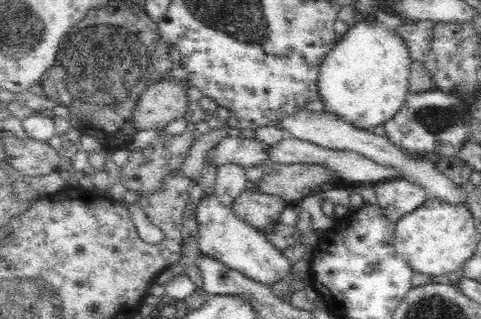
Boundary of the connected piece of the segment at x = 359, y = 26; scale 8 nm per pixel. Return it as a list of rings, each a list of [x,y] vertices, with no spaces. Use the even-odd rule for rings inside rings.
[[[358,19],[345,35],[338,40],[335,47],[321,62],[318,75],[319,99],[324,104],[324,111],[335,114],[343,120],[370,131],[373,127],[391,119],[405,103],[406,95],[410,91],[412,57],[403,42],[403,38],[376,19]]]

